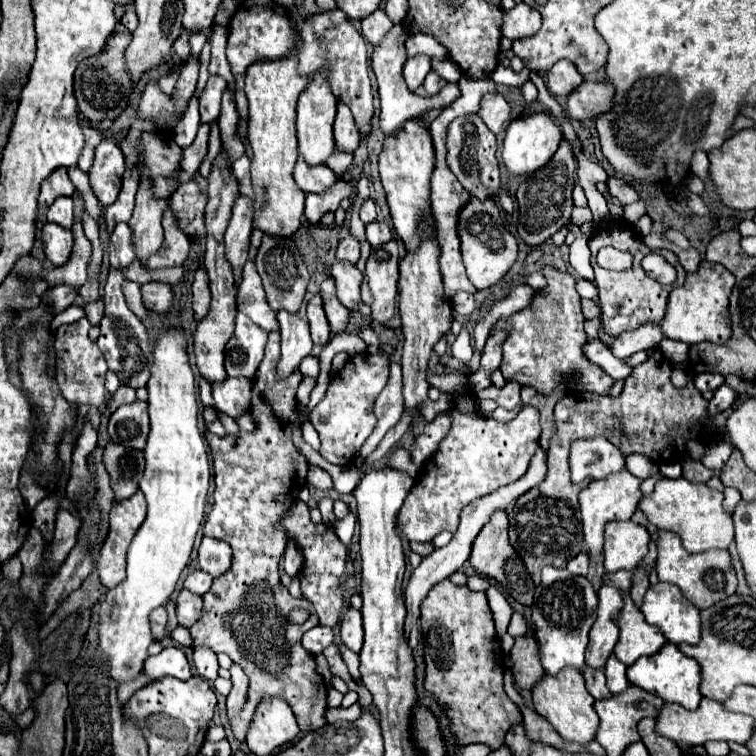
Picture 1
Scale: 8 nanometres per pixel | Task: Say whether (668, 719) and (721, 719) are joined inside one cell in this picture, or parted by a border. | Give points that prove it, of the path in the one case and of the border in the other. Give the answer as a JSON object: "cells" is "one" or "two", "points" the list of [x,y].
{"cells":"one","points":[[694,725]]}

